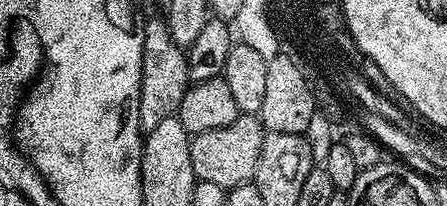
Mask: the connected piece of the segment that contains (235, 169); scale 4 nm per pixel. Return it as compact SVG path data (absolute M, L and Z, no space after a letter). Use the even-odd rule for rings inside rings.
M241 115L233 119L229 127L217 127L217 131L194 134L191 139L191 162L195 180L217 183L217 187L226 190L254 182L264 136L263 123L255 115Z

